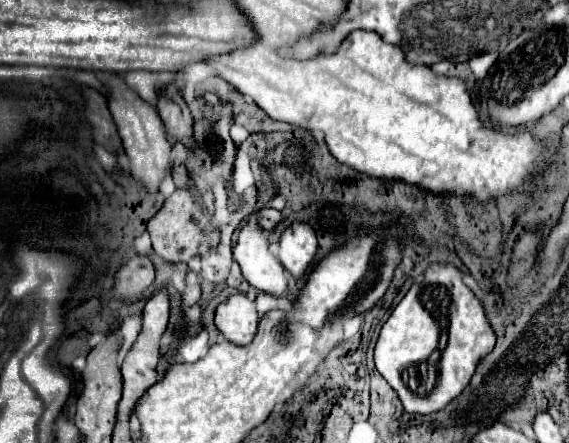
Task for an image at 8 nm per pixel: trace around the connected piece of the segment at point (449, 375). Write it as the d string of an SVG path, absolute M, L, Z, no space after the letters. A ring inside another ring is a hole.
M452 263L430 265L418 283L412 283L404 299L394 307L392 315L380 329L380 337L374 349L374 363L380 375L398 393L404 409L408 413L434 413L446 407L462 389L470 383L478 361L494 349L496 337L486 319L480 299L462 281L462 271Z

